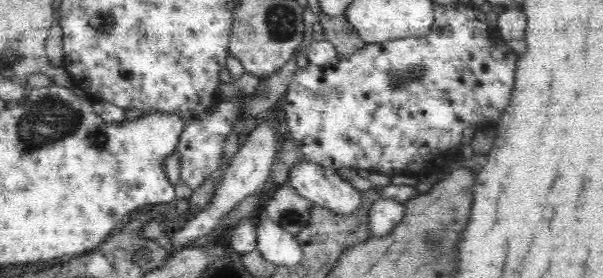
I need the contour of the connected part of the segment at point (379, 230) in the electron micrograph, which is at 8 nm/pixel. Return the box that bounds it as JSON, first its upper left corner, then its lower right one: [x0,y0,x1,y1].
[369,198,403,238]

